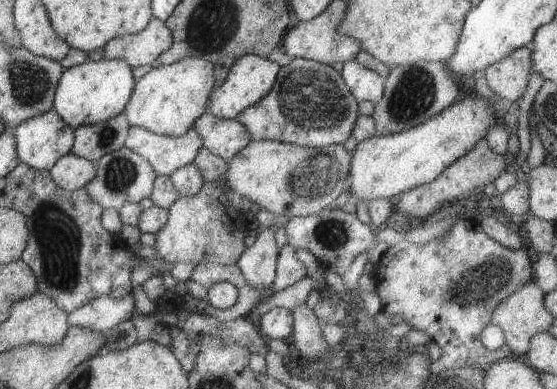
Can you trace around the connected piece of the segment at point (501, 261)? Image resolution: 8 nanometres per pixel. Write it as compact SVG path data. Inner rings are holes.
M457 218L442 236L434 237L427 243L417 245L401 240L388 246L378 260L373 279L380 299L380 311L390 317L399 313L404 322L427 334L438 345L441 355L430 363L429 369L431 373L441 373L444 369L463 365L489 366L497 360L513 356L512 351L505 347L494 351L485 348L479 341L479 333L490 323L493 308L512 291L532 281L533 275L525 246L515 251L505 249L487 237L479 222L470 218Z

